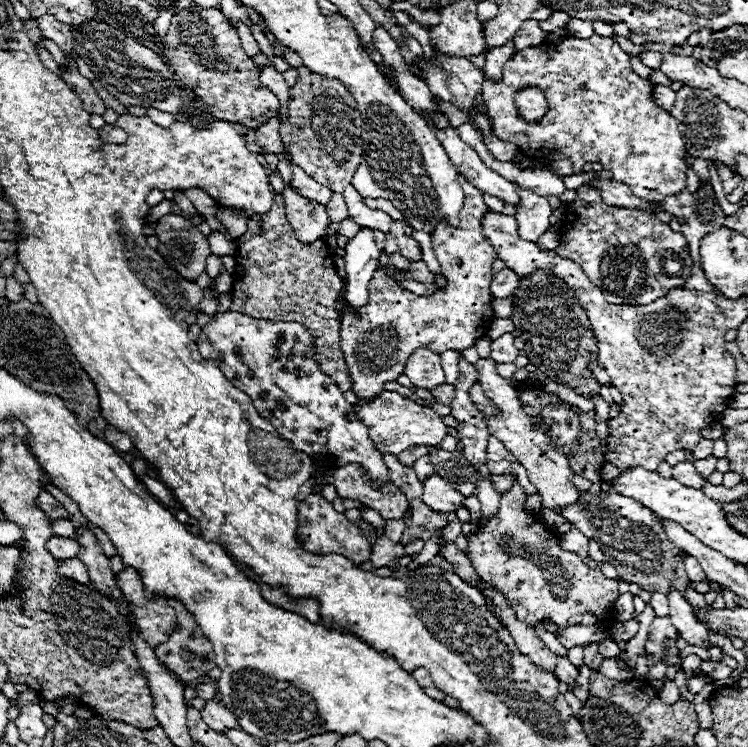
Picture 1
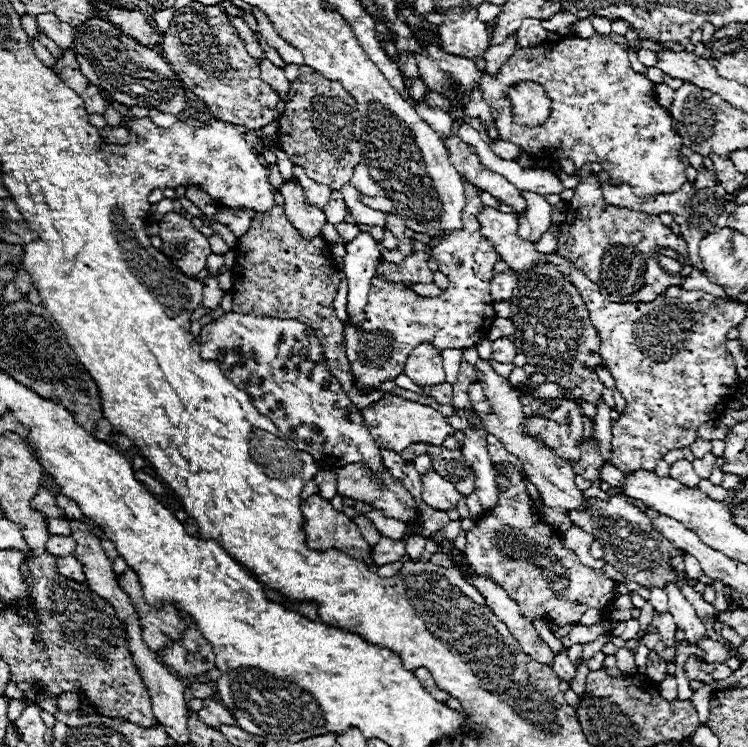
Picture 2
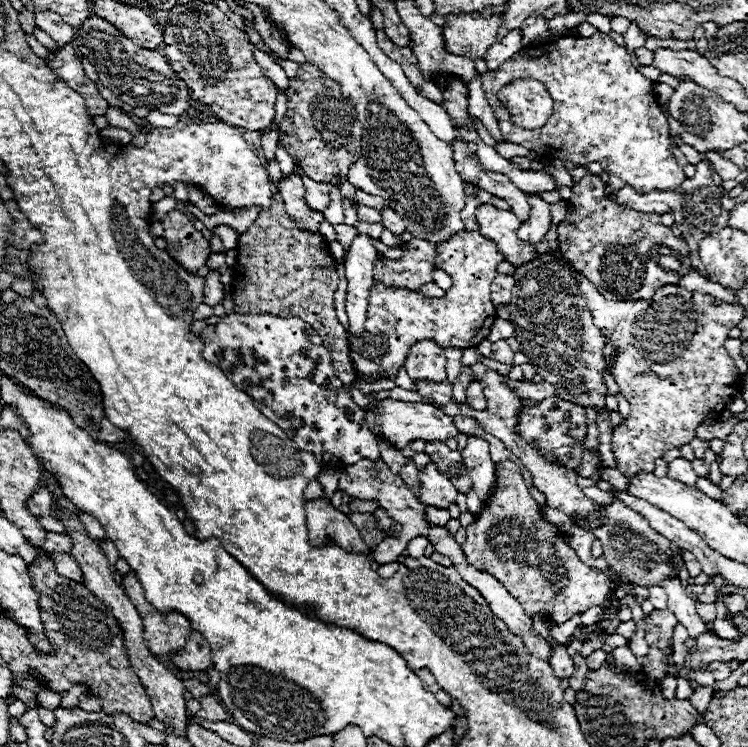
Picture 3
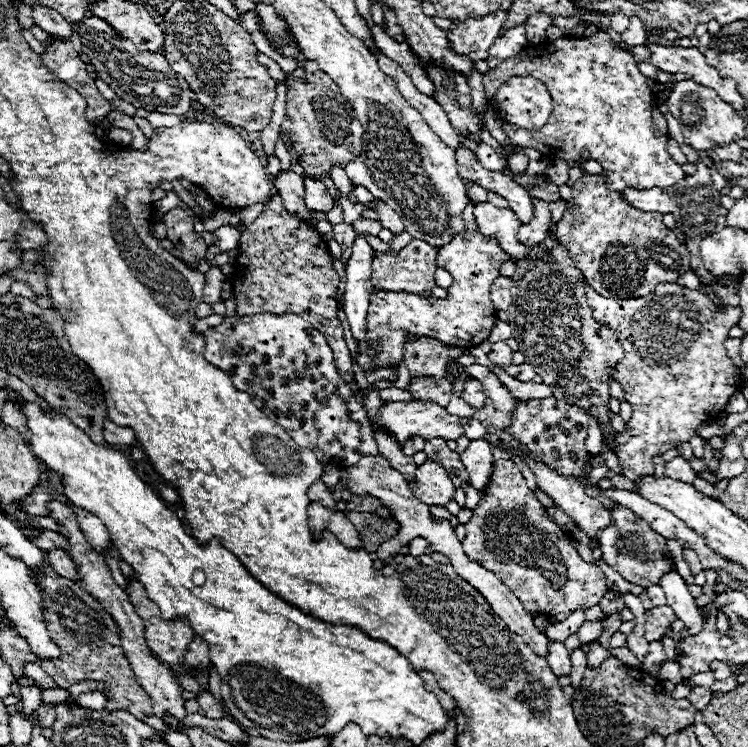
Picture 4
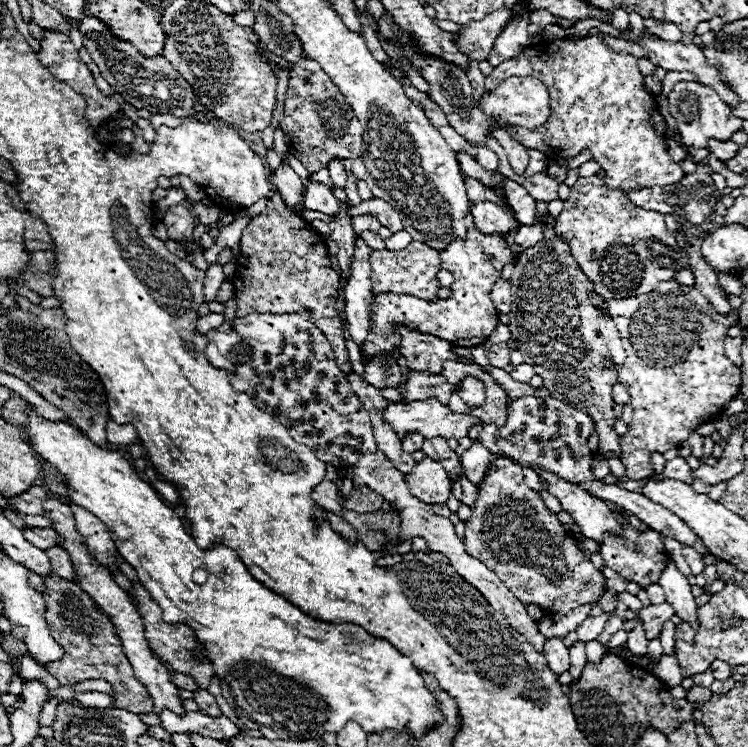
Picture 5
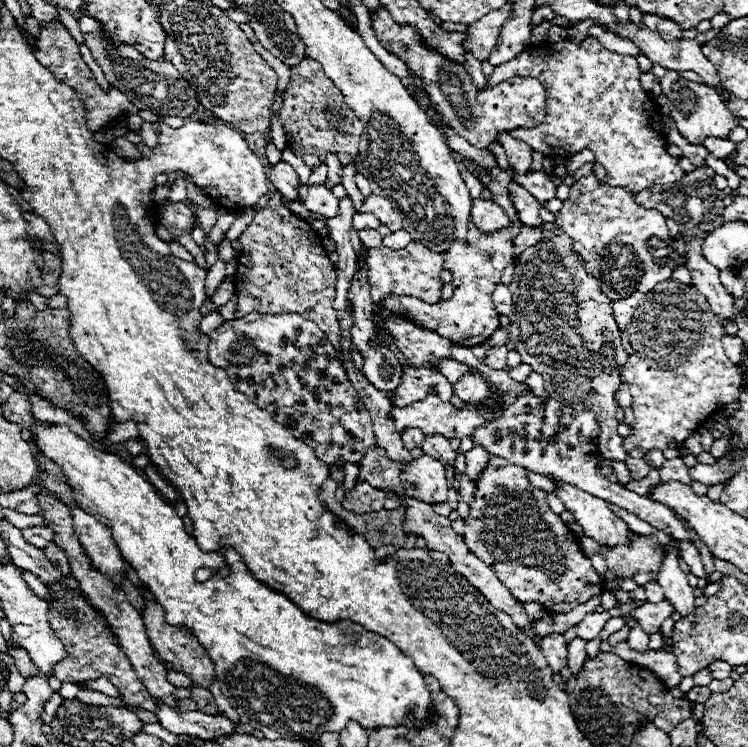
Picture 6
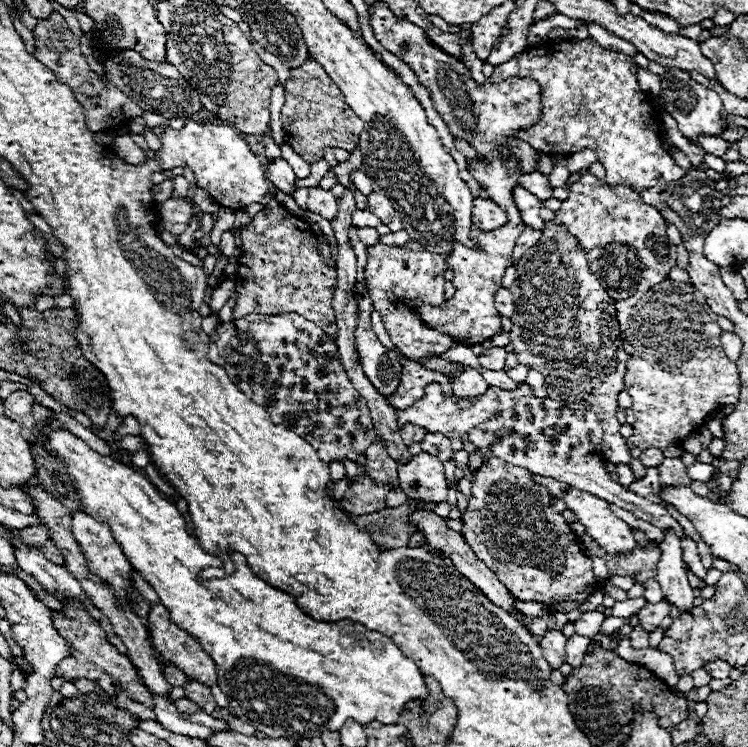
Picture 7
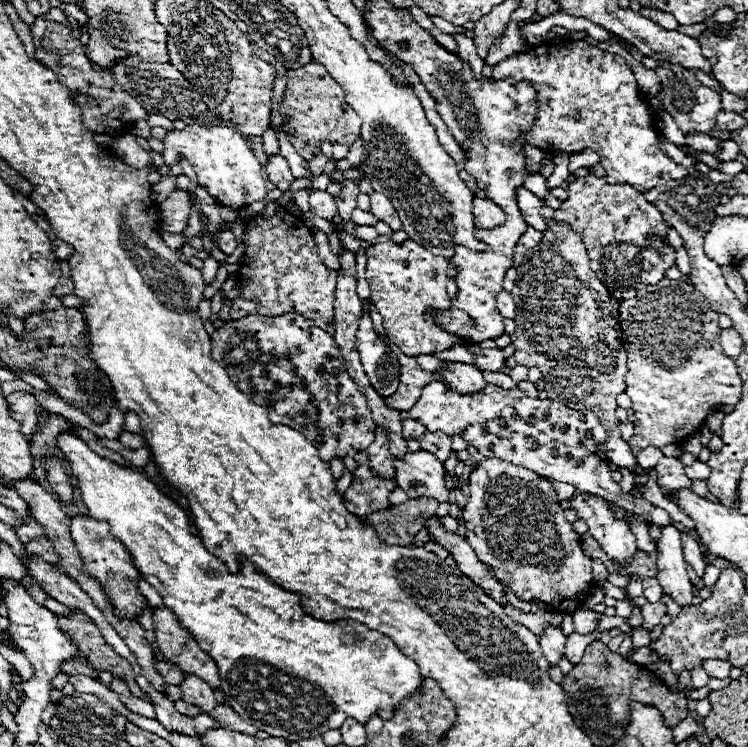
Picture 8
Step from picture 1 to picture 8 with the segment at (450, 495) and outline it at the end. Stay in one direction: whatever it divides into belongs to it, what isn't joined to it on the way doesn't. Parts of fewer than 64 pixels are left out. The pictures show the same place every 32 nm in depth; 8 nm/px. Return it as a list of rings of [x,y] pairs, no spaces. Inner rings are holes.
[[[426,452],[406,454],[402,460],[394,458],[396,466],[396,484],[410,498],[432,498],[436,502],[448,502],[448,490],[444,484],[444,466],[442,462]]]

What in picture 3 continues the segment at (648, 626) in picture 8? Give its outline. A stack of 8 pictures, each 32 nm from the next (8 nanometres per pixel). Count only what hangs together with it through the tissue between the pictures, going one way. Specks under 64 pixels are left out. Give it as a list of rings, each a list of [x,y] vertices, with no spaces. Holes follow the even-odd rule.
[[[654,610],[646,622],[644,640],[648,642],[648,646],[658,646],[666,656],[670,656],[674,626],[676,626],[676,618],[670,610]]]

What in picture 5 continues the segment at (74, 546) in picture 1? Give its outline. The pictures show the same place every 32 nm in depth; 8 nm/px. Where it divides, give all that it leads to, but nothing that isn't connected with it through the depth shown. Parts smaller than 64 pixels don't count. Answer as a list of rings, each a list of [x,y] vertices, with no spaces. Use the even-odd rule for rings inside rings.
[[[26,528],[24,538],[38,546],[40,550],[48,550],[52,546],[60,546],[58,534],[52,528]]]

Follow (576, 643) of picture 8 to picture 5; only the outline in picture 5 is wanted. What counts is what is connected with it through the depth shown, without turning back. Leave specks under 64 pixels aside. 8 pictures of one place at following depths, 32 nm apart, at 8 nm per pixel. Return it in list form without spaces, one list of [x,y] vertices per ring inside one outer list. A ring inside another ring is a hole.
[[[578,642],[576,646],[570,648],[570,674],[574,684],[580,680],[584,666],[586,666],[586,650],[584,650],[584,642]]]

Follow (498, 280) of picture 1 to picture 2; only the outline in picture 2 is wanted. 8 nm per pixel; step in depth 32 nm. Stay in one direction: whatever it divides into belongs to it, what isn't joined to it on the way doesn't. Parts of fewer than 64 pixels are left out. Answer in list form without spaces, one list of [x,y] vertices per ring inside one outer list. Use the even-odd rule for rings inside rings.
[[[512,270],[500,272],[492,278],[490,284],[490,292],[492,292],[492,300],[510,300],[512,290],[518,286],[518,276]]]

